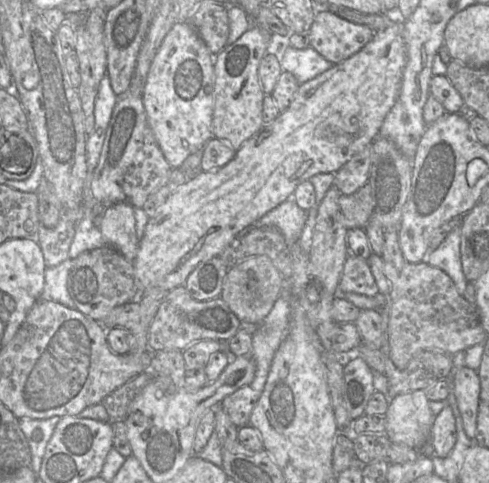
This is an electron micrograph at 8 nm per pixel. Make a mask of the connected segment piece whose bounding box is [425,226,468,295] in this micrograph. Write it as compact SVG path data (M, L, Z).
M461 226L453 229L434 250L429 250L425 261L444 271L454 282L460 295L464 294L468 281L462 270L460 256Z

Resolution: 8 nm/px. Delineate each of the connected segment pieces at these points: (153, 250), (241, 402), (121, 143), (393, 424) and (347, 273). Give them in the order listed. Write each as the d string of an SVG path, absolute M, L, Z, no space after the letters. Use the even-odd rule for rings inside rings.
M392 23L384 30L374 32L372 39L359 52L345 61L333 65L317 77L300 84L289 107L281 112L272 122L263 124L256 134L236 150L235 156L230 162L216 170L207 172L201 171L194 178L189 179L185 184L178 187L168 196L165 203L155 211L155 216L149 218L144 235L139 241L139 248L133 261L133 267L137 285L140 289L146 290L148 288L159 287L165 291L171 291L178 286L183 286L190 273L200 262L206 262L213 257L218 257L230 245L241 230L259 220L282 202L292 198L292 194L300 183L309 180L317 174L336 173L352 158L353 155L370 146L370 144L379 136L383 121L394 106L402 86L402 75L407 61L407 52L402 36L401 24L402 23Z
M243 386L226 396L220 407L237 428L249 425L251 412L262 392L255 392L250 386Z
M128 89L117 96L90 183L90 195L102 204L124 202L142 208L149 195L165 184L172 169L149 127L142 95L134 95Z
M424 390L390 398L384 415L385 434L392 443L406 445L432 457L431 430L435 416Z
M355 255L347 257L338 288L343 294L357 293L368 297L379 292L367 260Z

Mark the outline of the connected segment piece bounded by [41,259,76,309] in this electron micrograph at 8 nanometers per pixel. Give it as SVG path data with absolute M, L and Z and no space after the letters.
M67 259L54 267L46 267L41 299L55 301L68 308L76 309L67 289L67 279L71 266L72 259Z

